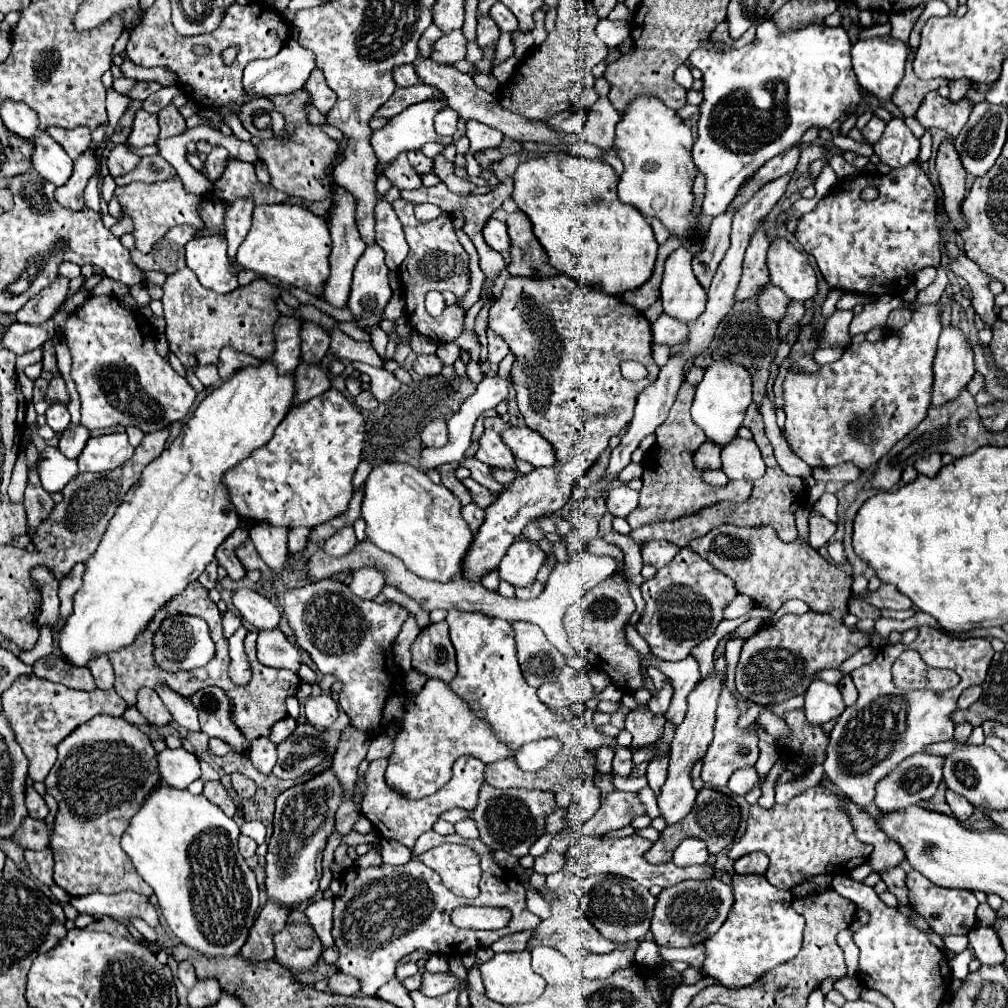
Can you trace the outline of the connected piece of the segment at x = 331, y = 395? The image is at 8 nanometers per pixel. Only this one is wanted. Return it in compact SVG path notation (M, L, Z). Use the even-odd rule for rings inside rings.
M330 389L322 397L292 407L274 437L228 471L224 483L242 519L312 529L346 511L362 447L364 417L342 393Z

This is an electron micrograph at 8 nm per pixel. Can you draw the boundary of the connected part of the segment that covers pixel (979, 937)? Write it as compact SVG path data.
M982 925L972 927L968 933L968 941L970 941L970 947L974 949L974 957L982 965L1004 963L1006 953L1004 953L1004 947L992 927L982 927Z

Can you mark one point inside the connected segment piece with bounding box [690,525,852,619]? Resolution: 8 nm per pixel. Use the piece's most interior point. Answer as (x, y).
(769, 571)

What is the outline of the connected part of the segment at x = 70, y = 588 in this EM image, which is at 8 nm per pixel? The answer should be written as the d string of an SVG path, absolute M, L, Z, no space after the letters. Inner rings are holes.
M78 563L72 567L72 571L60 581L60 589L58 589L58 597L60 597L60 607L62 607L62 619L68 617L68 613L72 613L72 597L76 593L76 589L82 583L82 573L84 573L84 563Z

